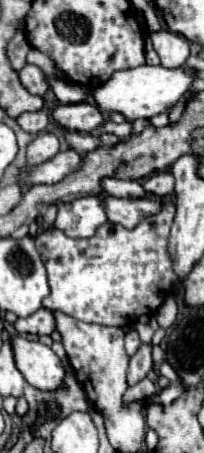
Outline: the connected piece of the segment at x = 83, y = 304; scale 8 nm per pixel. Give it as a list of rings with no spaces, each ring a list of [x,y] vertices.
[[[165,200],[157,214],[145,216],[133,230],[121,224],[103,224],[91,238],[69,238],[57,228],[43,230],[35,236],[51,288],[51,294],[43,300],[43,308],[83,322],[121,328],[133,324],[143,314],[155,314],[177,280],[167,252],[173,214],[175,204]]]

